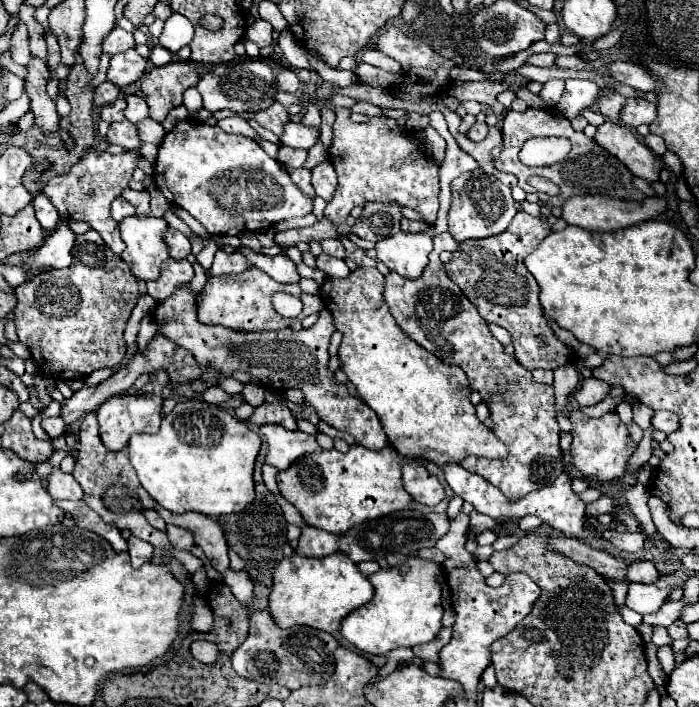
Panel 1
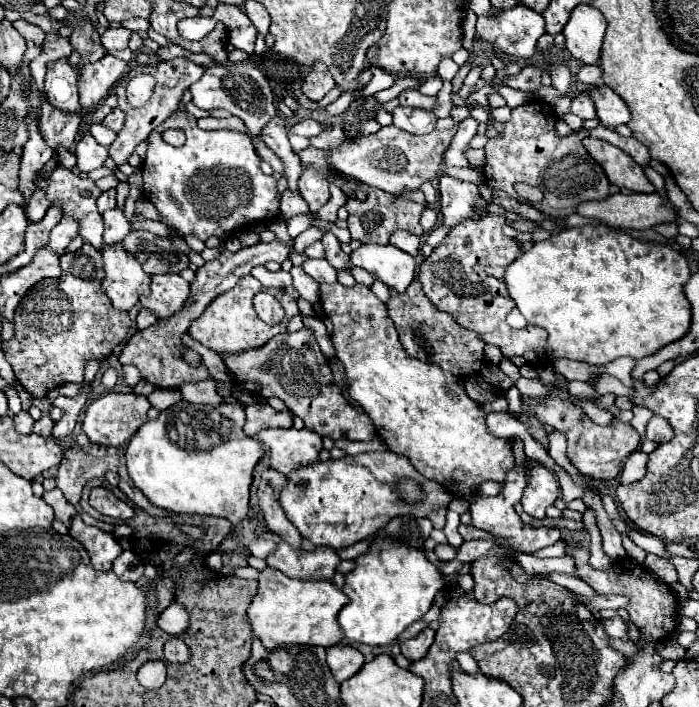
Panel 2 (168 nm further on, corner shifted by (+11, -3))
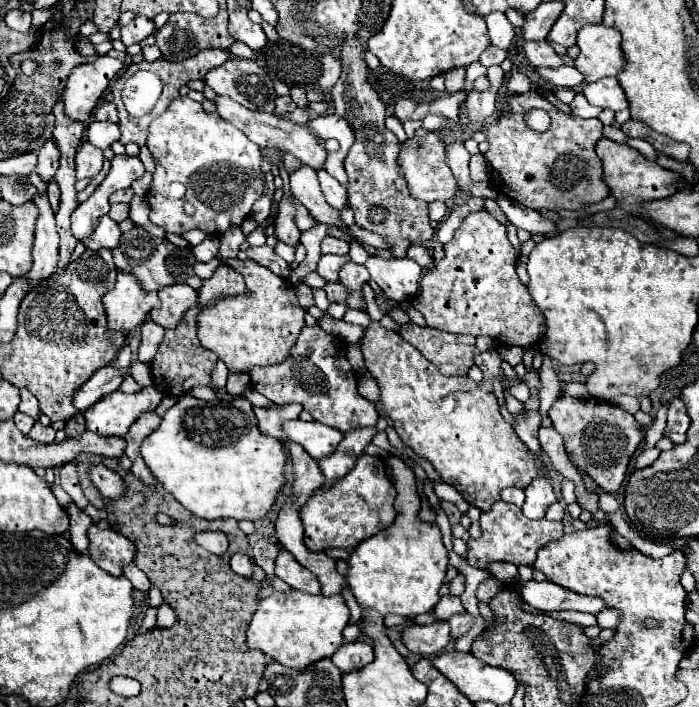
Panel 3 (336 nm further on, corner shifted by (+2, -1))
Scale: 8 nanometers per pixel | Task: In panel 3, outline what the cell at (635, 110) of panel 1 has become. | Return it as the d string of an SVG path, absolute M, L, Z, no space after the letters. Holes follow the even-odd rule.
M606 77L594 83L586 83L582 87L582 95L596 107L610 109L610 111L622 111L628 109L626 95L618 83L616 77Z

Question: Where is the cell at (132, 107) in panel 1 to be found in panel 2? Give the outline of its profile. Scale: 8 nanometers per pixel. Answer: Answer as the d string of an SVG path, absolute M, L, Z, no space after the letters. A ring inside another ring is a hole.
M113 109L111 115L103 121L103 125L109 127L111 131L119 131L119 129L123 127L123 123L125 123L125 115L123 115L119 109Z

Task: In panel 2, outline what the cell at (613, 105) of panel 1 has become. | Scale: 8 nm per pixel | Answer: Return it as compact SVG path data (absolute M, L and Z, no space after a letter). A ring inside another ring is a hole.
M577 95L571 103L571 113L581 117L581 119L595 119L597 113L595 113L595 107L593 107L593 101L587 97L587 95Z

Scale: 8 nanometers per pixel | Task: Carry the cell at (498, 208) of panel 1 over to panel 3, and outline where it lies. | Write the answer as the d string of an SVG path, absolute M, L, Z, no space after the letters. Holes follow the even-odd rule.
M450 143L448 153L448 165L458 181L458 187L464 195L484 195L484 197L498 197L498 191L490 183L474 183L468 173L468 161L470 153L464 149L462 143Z

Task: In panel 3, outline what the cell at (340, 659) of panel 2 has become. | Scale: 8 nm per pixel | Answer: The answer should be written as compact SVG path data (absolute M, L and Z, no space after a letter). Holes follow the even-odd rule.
M354 641L354 643L342 645L332 655L332 661L334 661L334 665L338 665L338 669L342 669L344 673L350 673L350 671L362 669L364 665L374 661L374 651L372 651L372 645L362 643L362 641Z

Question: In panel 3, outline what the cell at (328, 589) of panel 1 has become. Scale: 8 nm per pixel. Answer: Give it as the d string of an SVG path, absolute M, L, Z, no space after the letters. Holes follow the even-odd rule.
M290 589L286 593L274 591L272 595L268 595L266 599L260 601L260 605L248 625L246 641L248 641L248 647L260 649L262 653L270 655L272 659L280 661L286 667L304 669L306 665L310 665L322 657L332 657L342 647L342 643L344 643L342 631L348 625L348 621L350 621L350 611L348 611L342 595L324 597L324 595L310 595L310 593L304 593L298 589Z

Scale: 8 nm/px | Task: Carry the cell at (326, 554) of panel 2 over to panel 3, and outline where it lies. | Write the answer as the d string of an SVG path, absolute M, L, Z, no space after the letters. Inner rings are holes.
M280 549L278 557L276 557L276 567L274 567L276 577L280 577L282 581L286 581L290 587L306 591L306 593L320 593L320 581L316 575L312 575L306 567L302 567L294 555L290 555L286 549Z

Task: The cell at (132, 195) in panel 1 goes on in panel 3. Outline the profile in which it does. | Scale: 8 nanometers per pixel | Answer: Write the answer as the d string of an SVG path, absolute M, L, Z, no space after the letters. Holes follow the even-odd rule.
M104 215L96 227L96 231L90 235L90 241L86 241L84 245L92 251L98 251L102 247L106 249L116 249L120 243L120 223L114 221L110 215Z

